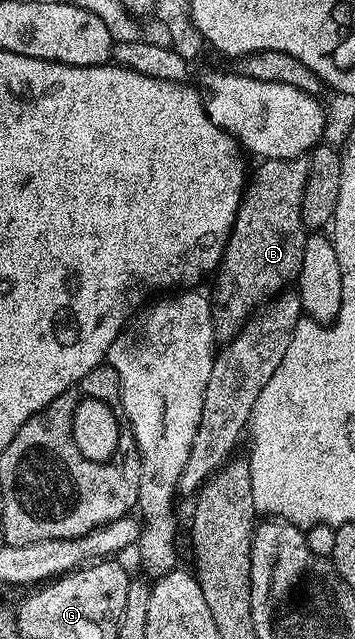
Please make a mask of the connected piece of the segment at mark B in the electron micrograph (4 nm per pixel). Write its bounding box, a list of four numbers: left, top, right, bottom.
[211,158,309,341]

